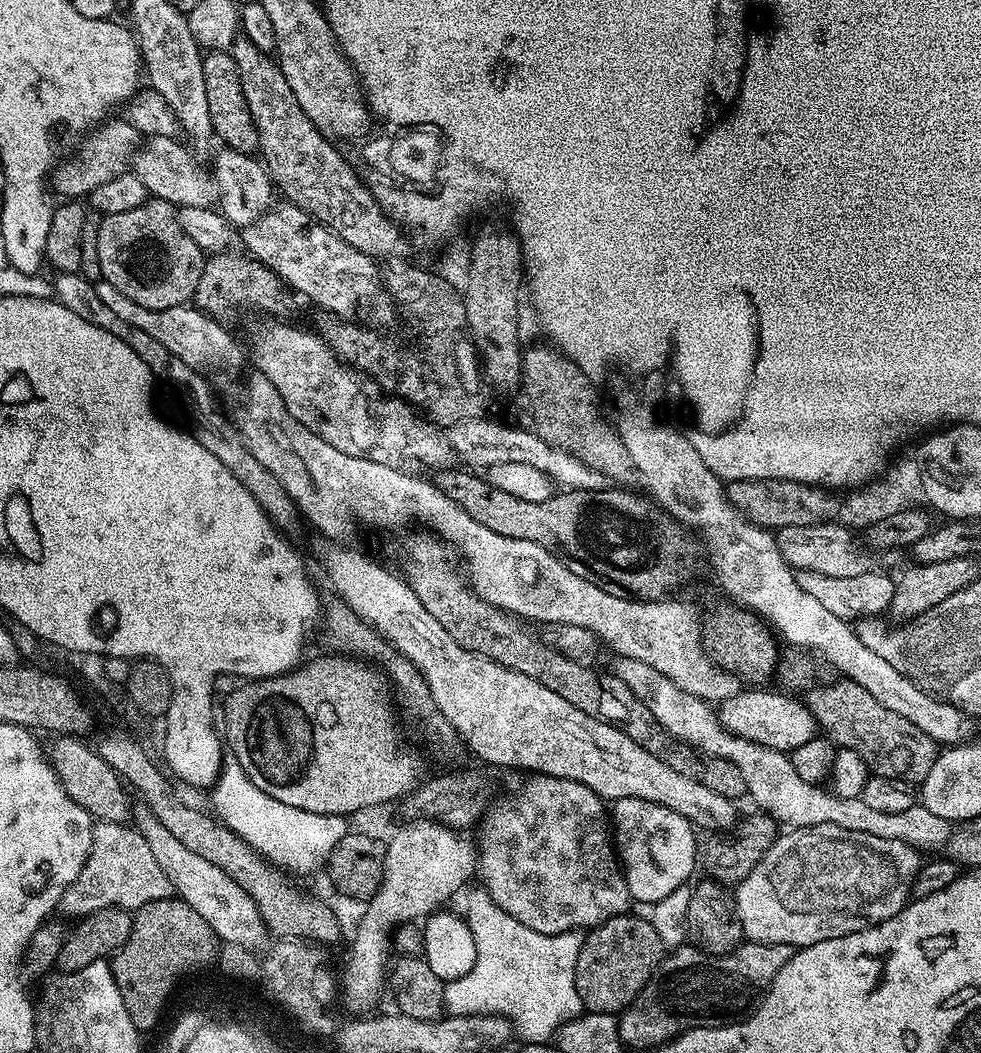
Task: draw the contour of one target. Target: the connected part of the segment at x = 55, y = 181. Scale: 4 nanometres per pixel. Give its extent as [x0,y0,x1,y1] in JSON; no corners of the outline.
[50,118,142,197]

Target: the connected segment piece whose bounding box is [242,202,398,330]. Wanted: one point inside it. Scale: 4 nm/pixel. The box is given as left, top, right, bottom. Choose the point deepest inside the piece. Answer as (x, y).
(308, 257)

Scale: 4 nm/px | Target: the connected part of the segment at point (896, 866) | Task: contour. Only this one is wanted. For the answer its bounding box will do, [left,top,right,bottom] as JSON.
[734,824,922,950]

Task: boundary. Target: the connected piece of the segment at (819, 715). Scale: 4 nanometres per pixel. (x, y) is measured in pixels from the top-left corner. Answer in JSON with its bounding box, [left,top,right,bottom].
[804,678,940,784]

